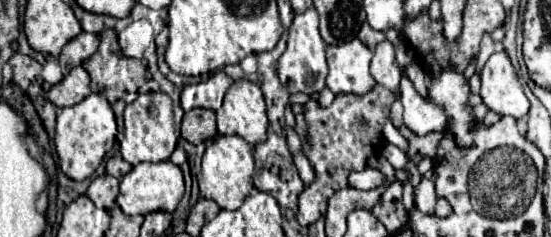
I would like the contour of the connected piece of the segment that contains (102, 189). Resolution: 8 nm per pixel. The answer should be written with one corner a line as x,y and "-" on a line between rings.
108,173
98,175
90,183
86,195
92,199
92,203
96,207
110,209
112,203
114,203
114,199
116,199
116,195
118,195
118,179
116,177
110,177

